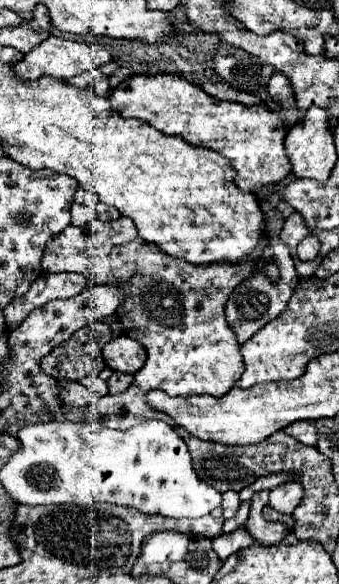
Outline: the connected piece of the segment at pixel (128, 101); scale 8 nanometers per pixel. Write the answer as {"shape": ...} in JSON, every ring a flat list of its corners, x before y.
{"shape":[[133,75,113,89,109,97,113,111,121,117,141,119,165,135,179,135,193,147,207,147,227,157,237,171,237,187,243,191,257,193,263,185,281,183,291,173,291,163,283,149,285,123,267,105,245,107,219,101,177,75]]}

